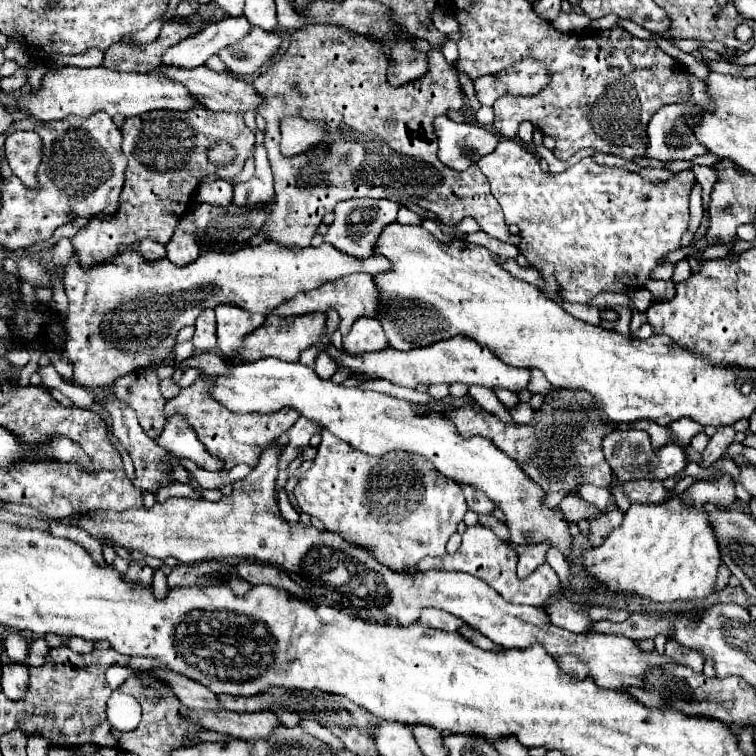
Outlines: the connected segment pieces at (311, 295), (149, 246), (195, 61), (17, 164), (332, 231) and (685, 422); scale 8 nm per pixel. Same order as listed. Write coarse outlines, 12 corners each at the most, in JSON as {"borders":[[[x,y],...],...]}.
{"borders":[[[350,274],[296,294],[278,318],[336,310],[346,336],[360,316],[378,316],[370,274]],[[142,242],[140,254],[146,260],[166,258],[166,248],[156,242]],[[244,16],[222,18],[170,46],[162,64],[192,70],[250,30]],[[12,132],[6,158],[26,184],[42,158],[42,140],[34,132]],[[372,198],[336,206],[324,242],[370,258],[400,204]],[[680,418],[670,424],[676,434],[674,444],[690,444],[694,434],[702,432],[704,426],[690,418]]]}

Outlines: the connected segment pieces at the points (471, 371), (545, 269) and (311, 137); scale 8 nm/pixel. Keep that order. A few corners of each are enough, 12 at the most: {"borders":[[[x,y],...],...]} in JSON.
{"borders":[[[468,338],[348,354],[364,380],[526,390],[530,370]],[[478,160],[546,296],[634,292],[680,248],[692,170]],[[282,116],[280,152],[290,158],[326,140],[324,122]]]}

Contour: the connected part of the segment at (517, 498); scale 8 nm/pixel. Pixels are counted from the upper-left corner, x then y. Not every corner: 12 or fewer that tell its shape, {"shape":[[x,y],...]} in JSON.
{"shape":[[300,362],[210,376],[230,412],[300,412],[364,454],[422,454],[564,556],[568,522],[486,438],[444,414],[322,380]]}

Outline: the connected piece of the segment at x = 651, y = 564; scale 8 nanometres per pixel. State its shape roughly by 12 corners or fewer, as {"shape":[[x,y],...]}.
{"shape":[[730,476],[632,504],[582,554],[624,600],[706,598],[722,564],[708,502]]}

